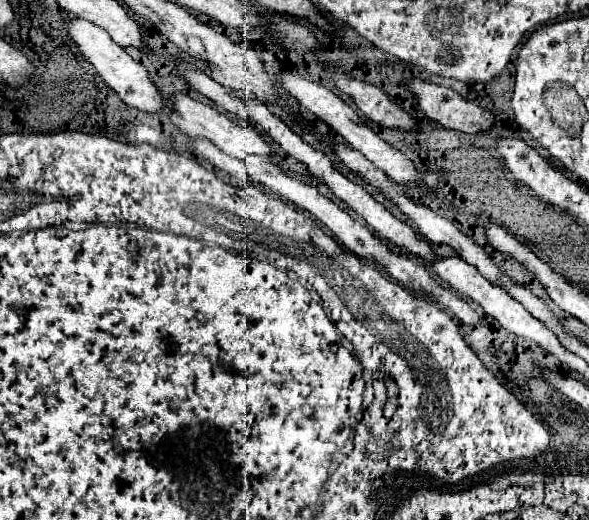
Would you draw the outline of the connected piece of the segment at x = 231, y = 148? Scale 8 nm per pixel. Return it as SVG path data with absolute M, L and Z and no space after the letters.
M176 94L172 100L176 104L172 104L174 112L170 114L170 118L176 124L176 128L180 132L184 132L186 136L204 138L204 140L216 144L228 156L234 156L234 158L240 158L240 160L246 158L248 154L258 154L258 156L266 156L266 158L270 158L274 154L270 150L270 146L268 146L266 136L260 130L256 130L254 126L250 126L250 124L248 126L240 126L234 120L230 120L226 114L218 112L216 108L212 108L208 104L202 104L202 102L196 102L190 96L186 96L186 94Z

